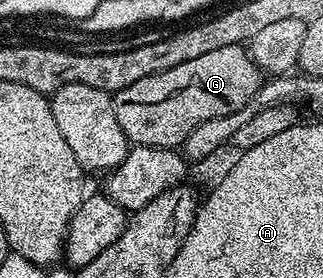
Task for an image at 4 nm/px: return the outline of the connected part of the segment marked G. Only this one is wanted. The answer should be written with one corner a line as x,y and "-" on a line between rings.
233,44
220,46
220,50
211,50
208,54
200,54
200,58
192,58
189,62
180,62
180,66
172,66
172,70
148,74
148,78
140,78
140,82
124,86
124,90
113,93
112,97
116,119
131,145
143,144
178,150
185,145
188,134
192,134
196,126
212,118
224,118
224,114
238,112
241,108
250,108
263,83
264,74
251,59
249,51
241,44

